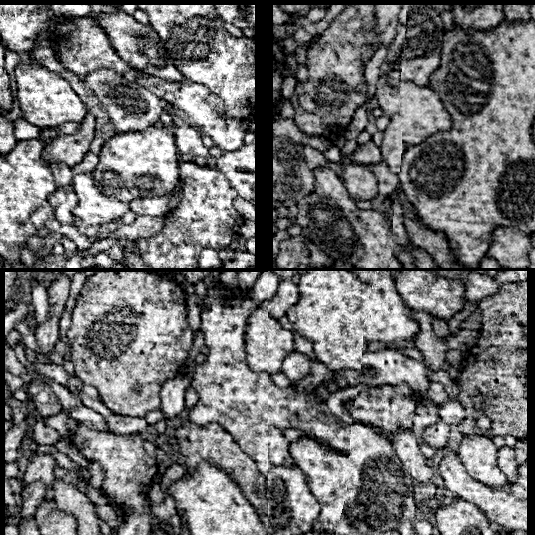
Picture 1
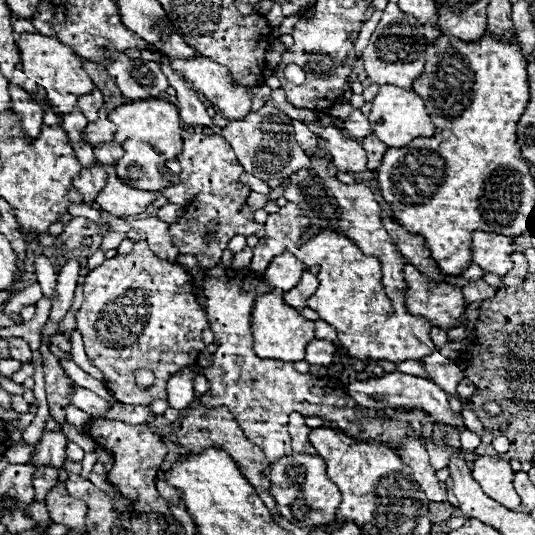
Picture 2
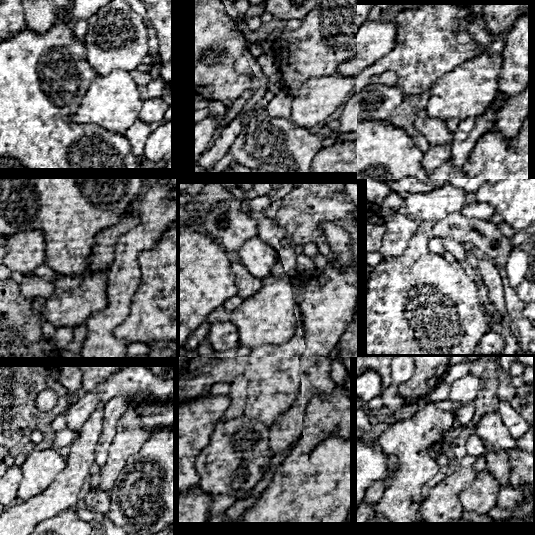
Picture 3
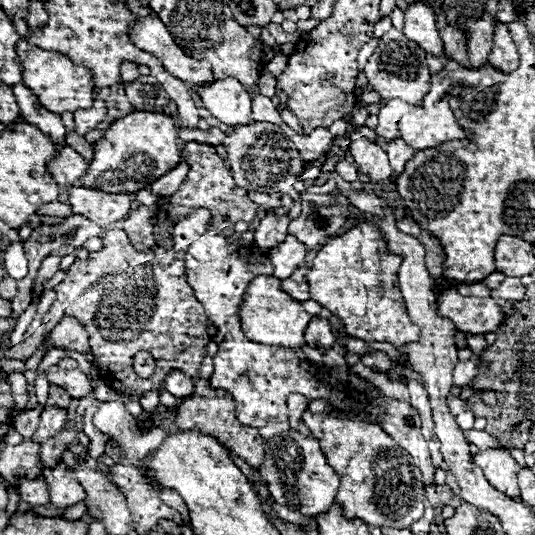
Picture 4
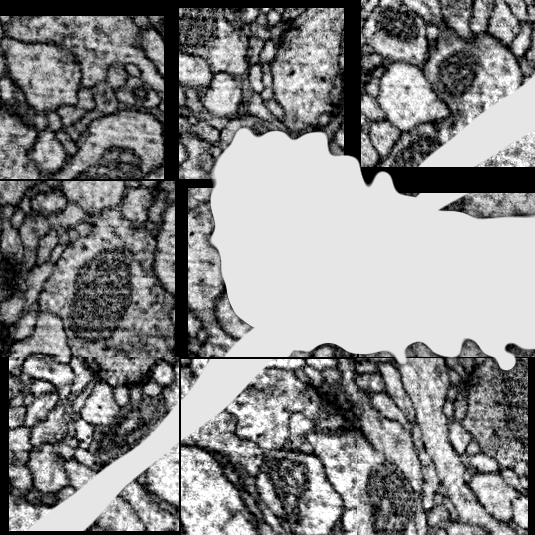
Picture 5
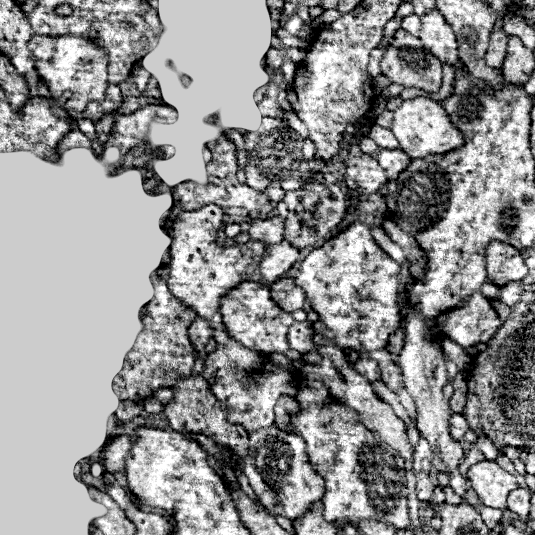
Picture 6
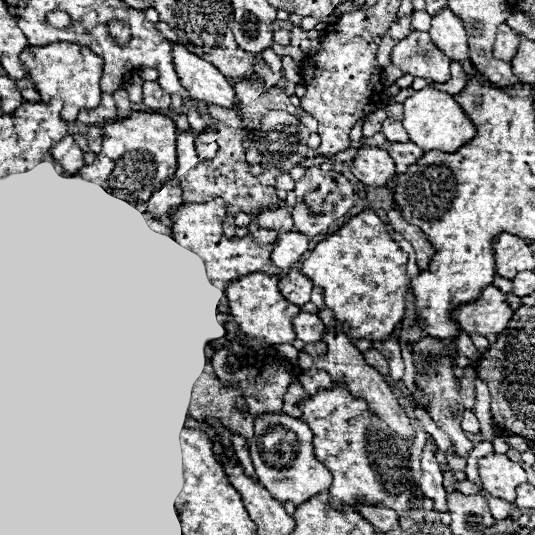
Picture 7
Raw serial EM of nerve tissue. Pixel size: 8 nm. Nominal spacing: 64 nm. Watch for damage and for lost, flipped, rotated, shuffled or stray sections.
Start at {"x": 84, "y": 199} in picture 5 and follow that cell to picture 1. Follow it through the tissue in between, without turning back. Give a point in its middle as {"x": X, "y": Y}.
{"x": 95, "y": 209}

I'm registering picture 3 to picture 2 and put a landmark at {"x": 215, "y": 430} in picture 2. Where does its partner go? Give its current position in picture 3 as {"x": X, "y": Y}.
{"x": 326, "y": 419}

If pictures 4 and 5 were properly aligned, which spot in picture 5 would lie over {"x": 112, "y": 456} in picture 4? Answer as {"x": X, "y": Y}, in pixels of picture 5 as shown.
{"x": 100, "y": 447}

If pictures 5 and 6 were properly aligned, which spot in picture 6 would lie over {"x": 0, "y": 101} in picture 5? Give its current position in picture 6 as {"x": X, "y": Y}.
{"x": 28, "y": 100}

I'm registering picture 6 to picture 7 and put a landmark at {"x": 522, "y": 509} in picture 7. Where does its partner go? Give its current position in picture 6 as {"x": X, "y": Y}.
{"x": 514, "y": 518}

